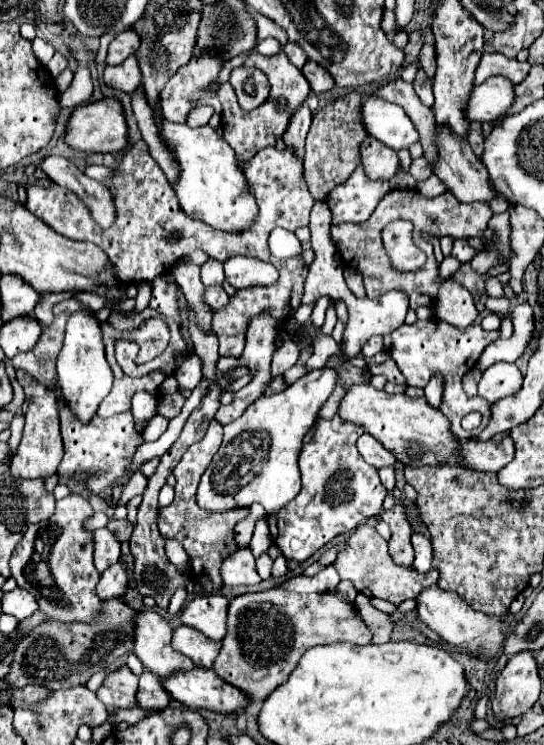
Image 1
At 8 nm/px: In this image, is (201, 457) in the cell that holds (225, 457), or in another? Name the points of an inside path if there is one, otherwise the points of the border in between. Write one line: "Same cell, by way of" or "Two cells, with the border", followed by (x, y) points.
Two cells, with the border (224, 426), (224, 437), (221, 446), (207, 469), (205, 469), (205, 472), (201, 475), (199, 486), (196, 490), (196, 497)

